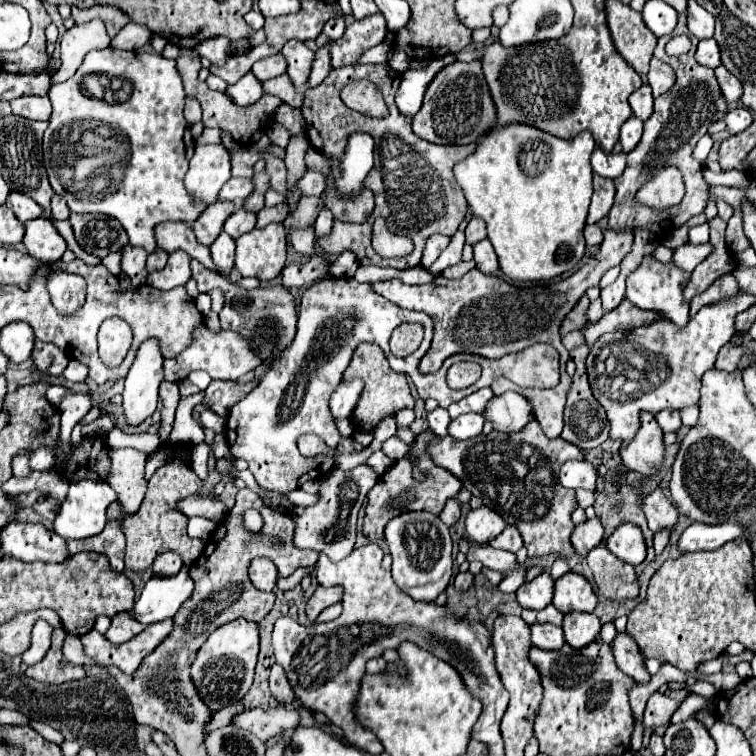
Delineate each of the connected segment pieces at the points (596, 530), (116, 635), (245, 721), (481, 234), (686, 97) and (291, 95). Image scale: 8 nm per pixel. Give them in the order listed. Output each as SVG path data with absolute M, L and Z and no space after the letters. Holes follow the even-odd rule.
M599 517L587 519L585 523L577 525L571 533L571 545L575 549L575 553L579 555L587 555L593 547L597 547L603 539L603 527Z
M117 613L111 619L111 627L105 631L105 637L107 637L107 641L119 645L119 643L125 643L125 641L133 639L143 629L145 629L145 625L141 625L139 621L131 619L127 613Z
M283 705L245 711L245 713L237 715L232 723L233 727L255 733L263 743L267 743L273 737L279 737L281 731L295 729L297 725L299 725L299 713L295 709L289 709ZM267 711L269 711L269 715L267 715Z
M473 217L465 229L465 235L467 235L467 243L469 245L475 245L477 241L483 241L487 239L487 229L485 229L485 221L479 219L479 217Z
M687 13L679 15L679 23L671 35L657 39L655 57L663 59L665 63L669 63L675 69L677 83L671 87L669 93L655 99L655 111L645 121L645 131L643 131L641 141L631 153L627 153L627 167L625 167L623 175L615 179L617 195L615 195L615 203L609 211L609 227L611 229L617 229L617 231L621 231L621 229L649 229L651 233L665 233L665 221L673 221L673 227L677 227L683 221L703 213L703 209L709 201L709 183L703 179L703 165L693 157L693 149L695 149L697 141L703 135L707 135L711 123L719 121L729 109L727 109L727 101L719 89L713 69L703 67L695 61L695 49L699 43L697 39L693 39L691 51L681 57L669 57L665 53L665 43L673 35L681 35L681 33L689 35ZM667 165L675 165L683 173L685 187L687 187L683 201L679 205L673 205L669 211L655 211L655 209L647 209L647 207L639 205L635 201L635 193L649 181L649 173L655 173Z
M279 75L279 77L273 77L273 79L265 81L263 83L263 93L279 97L283 103L287 103L291 107L301 107L303 105L303 93L293 87L293 83L289 81L287 75Z

